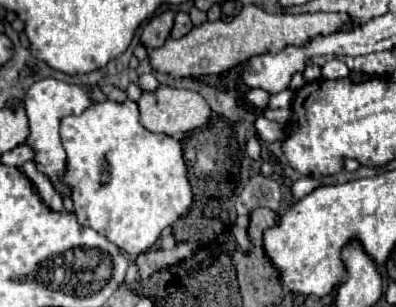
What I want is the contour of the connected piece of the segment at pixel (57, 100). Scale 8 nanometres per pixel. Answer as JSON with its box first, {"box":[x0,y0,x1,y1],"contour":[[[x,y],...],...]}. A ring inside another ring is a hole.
{"box":[24,78,92,194],"contour":[[[54,78],[38,80],[36,84],[30,86],[30,90],[24,96],[26,116],[28,116],[28,122],[30,122],[30,136],[28,136],[26,144],[30,144],[34,148],[34,152],[36,152],[34,162],[38,166],[38,170],[44,176],[48,176],[56,184],[56,188],[60,192],[64,192],[64,194],[70,194],[70,188],[60,182],[60,176],[62,176],[64,166],[66,166],[66,154],[64,154],[64,148],[62,148],[62,142],[60,142],[58,124],[60,124],[62,116],[80,114],[82,110],[86,110],[86,106],[90,106],[90,102],[92,100],[88,96],[88,90],[84,90],[80,86],[74,86],[74,84],[54,80]]]}

